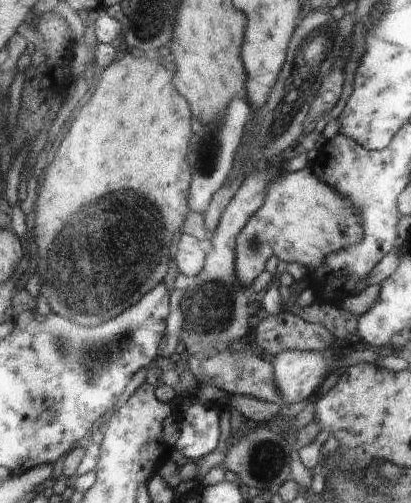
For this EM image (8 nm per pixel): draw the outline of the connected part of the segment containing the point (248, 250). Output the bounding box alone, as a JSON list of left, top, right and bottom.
[234,165,364,289]

